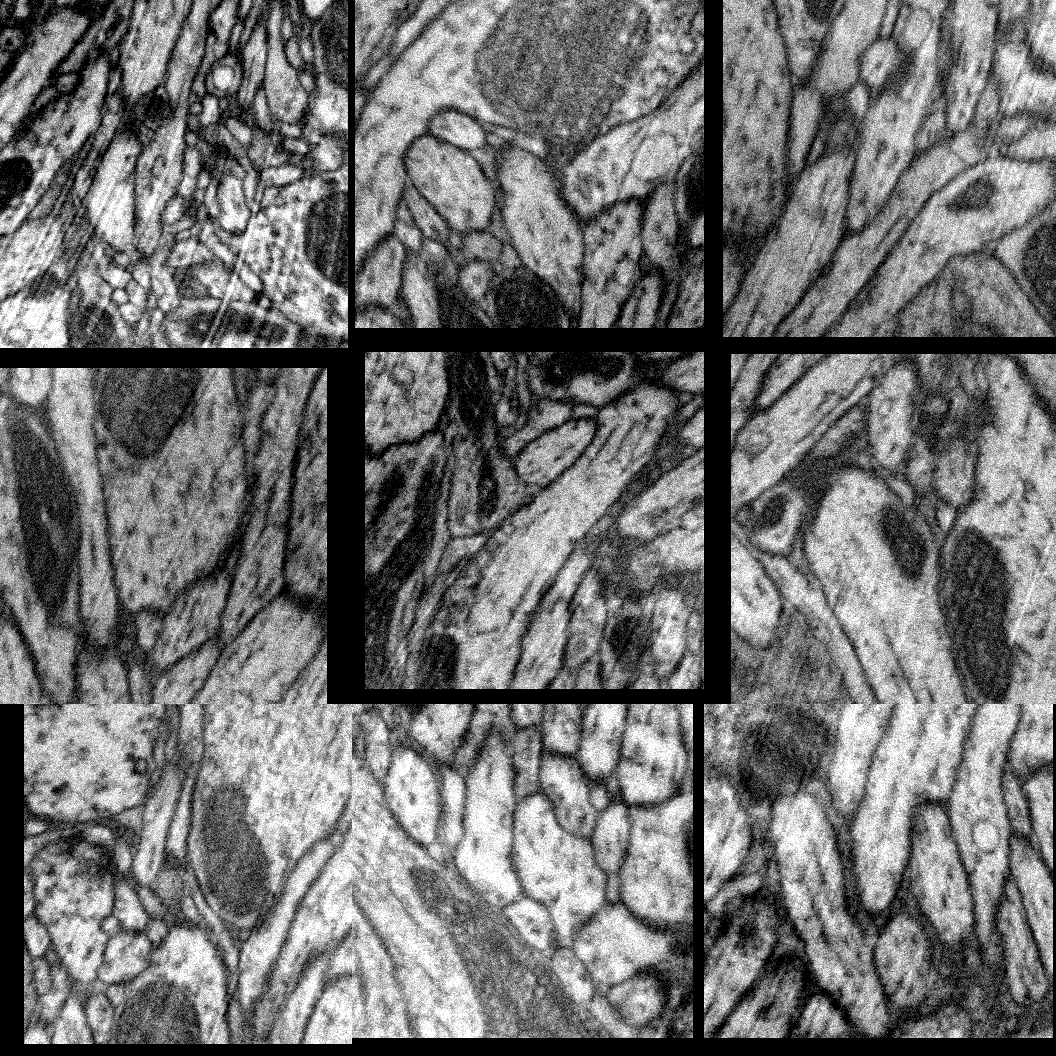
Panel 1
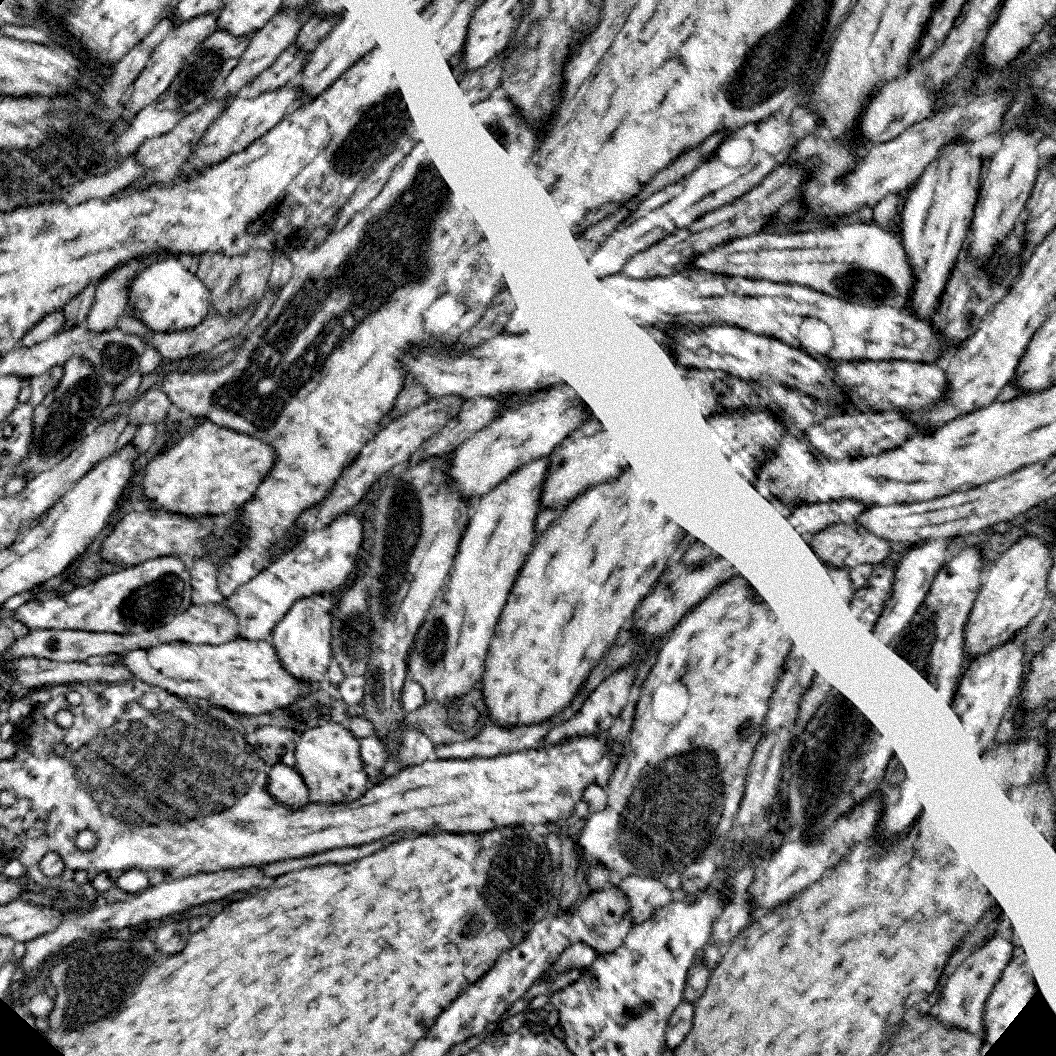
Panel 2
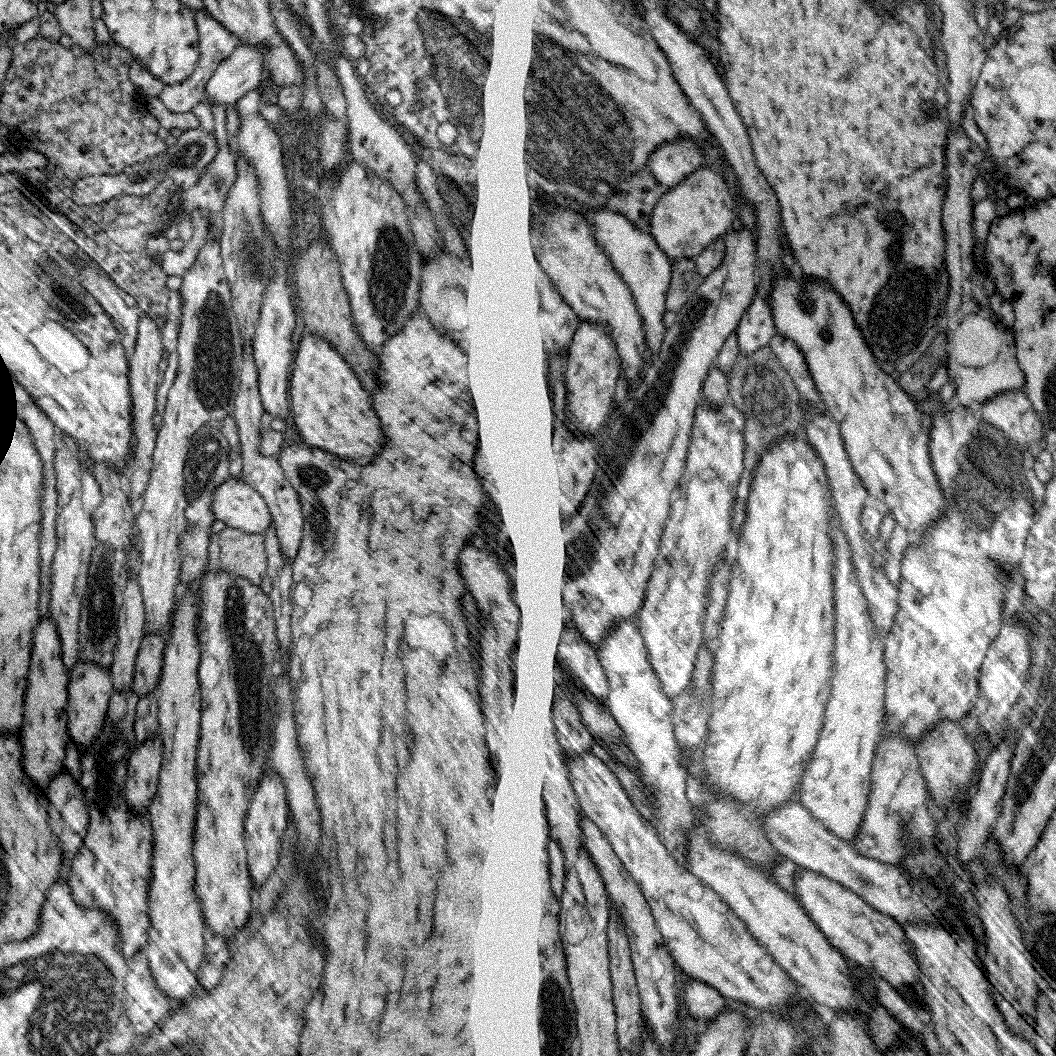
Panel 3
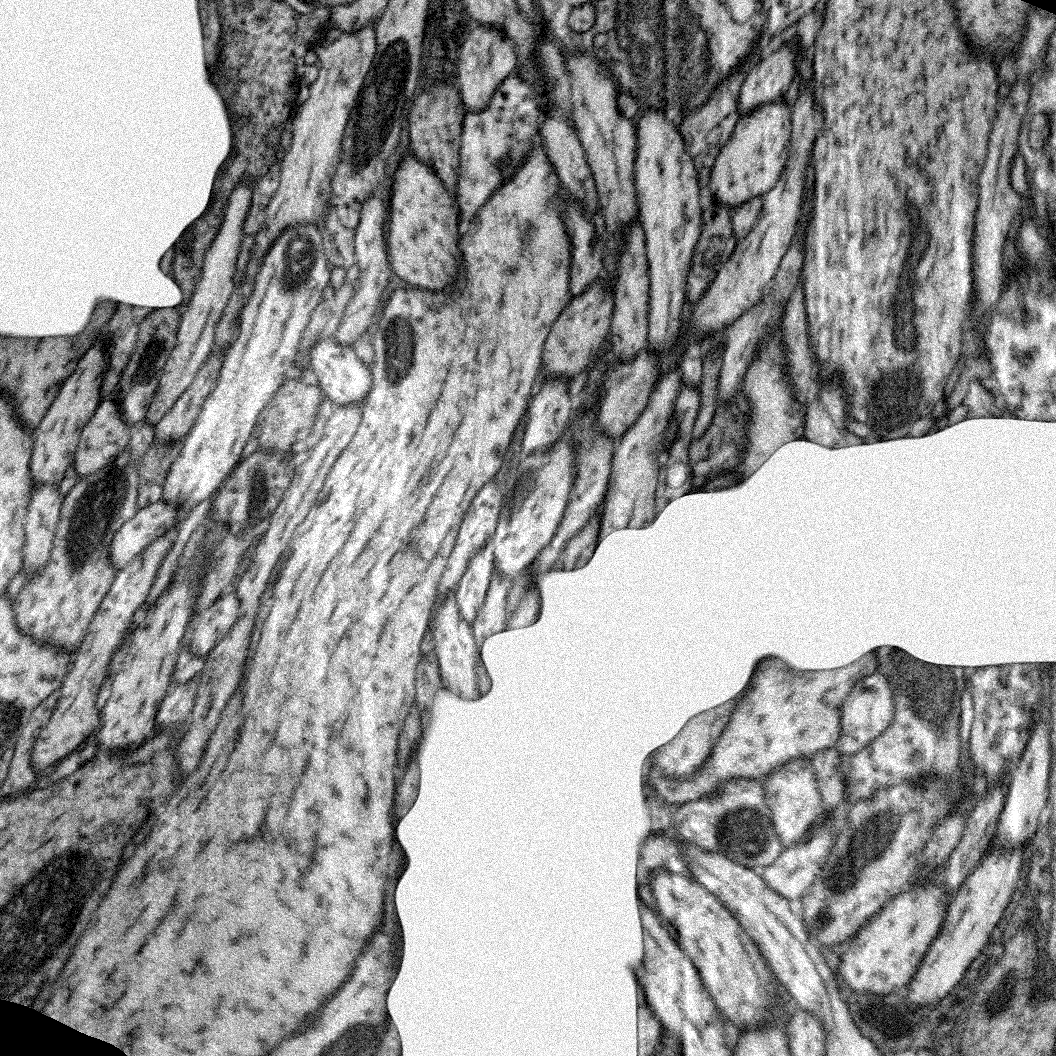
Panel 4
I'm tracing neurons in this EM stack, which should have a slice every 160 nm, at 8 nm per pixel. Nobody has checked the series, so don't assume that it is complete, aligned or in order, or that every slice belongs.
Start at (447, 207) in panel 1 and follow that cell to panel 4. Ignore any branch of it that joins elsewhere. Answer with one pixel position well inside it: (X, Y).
(755, 153)

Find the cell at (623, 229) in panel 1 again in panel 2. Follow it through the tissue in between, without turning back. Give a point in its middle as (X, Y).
(321, 560)

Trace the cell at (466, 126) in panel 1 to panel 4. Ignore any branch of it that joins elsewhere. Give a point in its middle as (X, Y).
(771, 78)

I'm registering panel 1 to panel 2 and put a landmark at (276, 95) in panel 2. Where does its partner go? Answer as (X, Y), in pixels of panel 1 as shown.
(551, 638)

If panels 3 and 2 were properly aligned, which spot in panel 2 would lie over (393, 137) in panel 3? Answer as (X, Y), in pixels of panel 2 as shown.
(101, 667)

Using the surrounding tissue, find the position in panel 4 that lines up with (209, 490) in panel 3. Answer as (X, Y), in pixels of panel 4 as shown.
(286, 318)

